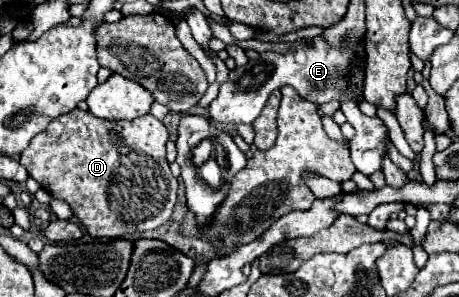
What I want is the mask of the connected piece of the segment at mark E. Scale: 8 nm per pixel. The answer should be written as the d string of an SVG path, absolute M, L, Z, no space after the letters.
M320 37L314 39L314 45L298 45L286 53L262 53L258 59L250 59L244 67L236 67L230 71L228 79L220 85L218 97L208 107L208 117L212 123L222 127L236 127L240 123L252 123L264 109L272 91L292 85L300 97L322 105L332 99L342 101L342 93L350 99L356 99L354 91L346 83L346 71L350 67L350 55L340 53Z

